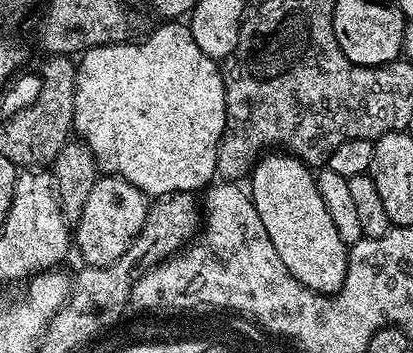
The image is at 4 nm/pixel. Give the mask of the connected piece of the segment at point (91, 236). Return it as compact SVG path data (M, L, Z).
M116 176L98 177L97 183L87 192L87 204L75 224L75 250L81 253L85 266L115 264L135 240L139 228L149 211L147 196L135 184Z

